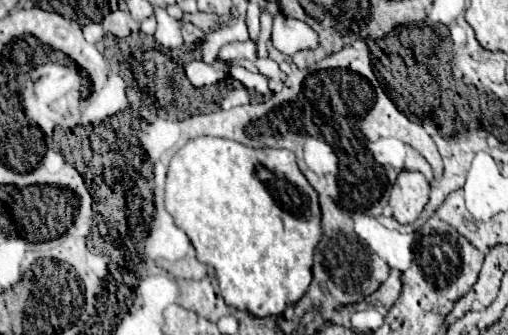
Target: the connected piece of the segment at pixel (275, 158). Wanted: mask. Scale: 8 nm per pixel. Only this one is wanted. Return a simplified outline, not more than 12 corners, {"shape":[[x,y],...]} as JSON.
{"shape":[[197,137],[165,209],[229,307],[309,289],[319,195],[287,149]]}

